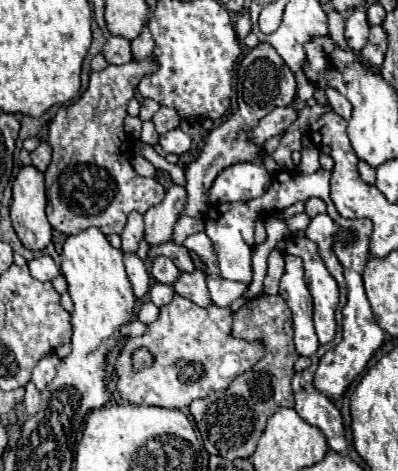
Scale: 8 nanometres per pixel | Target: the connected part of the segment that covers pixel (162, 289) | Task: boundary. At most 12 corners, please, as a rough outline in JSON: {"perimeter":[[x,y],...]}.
{"perimeter":[[153,284],[149,290],[151,302],[159,308],[173,300],[173,288]]}

